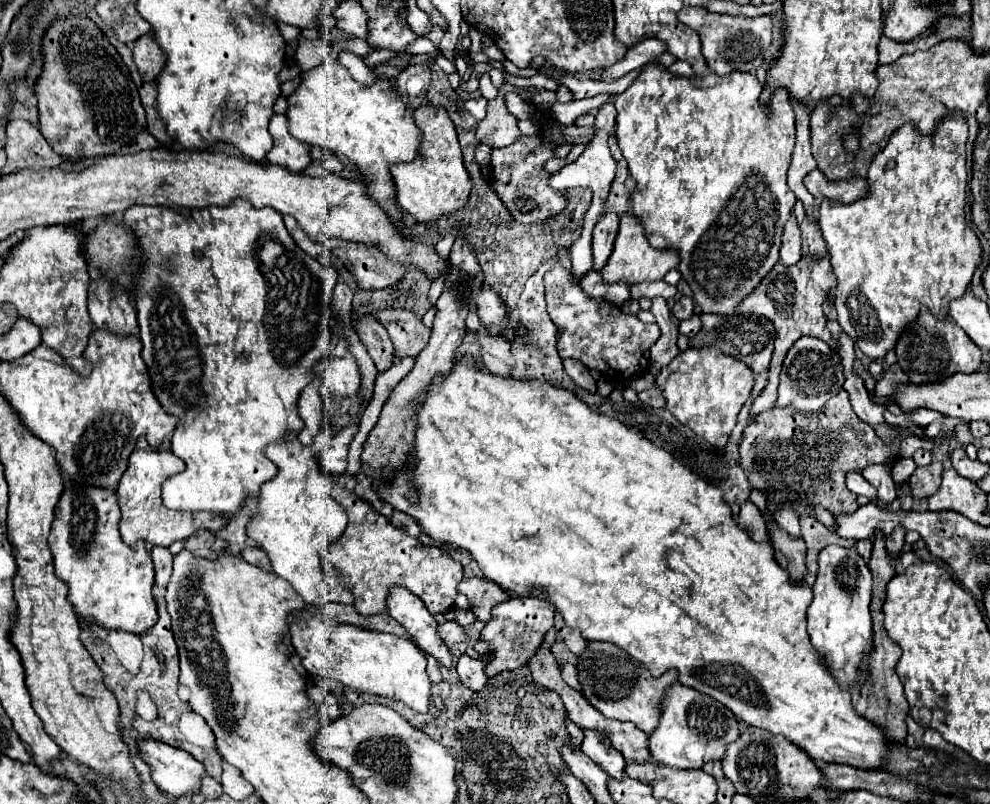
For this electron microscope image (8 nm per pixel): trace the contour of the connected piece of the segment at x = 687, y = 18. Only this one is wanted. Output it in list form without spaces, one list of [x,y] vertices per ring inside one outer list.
[[[683,6],[677,14],[679,22],[697,30],[701,36],[701,50],[707,60],[707,66],[715,74],[729,74],[729,72],[755,72],[763,64],[759,52],[763,52],[771,44],[771,16],[759,18],[743,18],[743,16],[729,16],[729,14],[713,14],[705,8]]]

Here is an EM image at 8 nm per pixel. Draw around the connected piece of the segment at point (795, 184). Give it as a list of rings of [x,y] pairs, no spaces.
[[[791,102],[795,116],[797,116],[797,138],[795,138],[795,150],[791,156],[791,166],[789,166],[789,188],[793,190],[793,194],[803,202],[807,214],[813,214],[815,210],[815,198],[807,192],[807,188],[803,186],[803,176],[807,176],[807,172],[815,170],[815,158],[811,156],[811,136],[809,136],[809,116],[811,110],[807,106],[803,106],[801,102]]]

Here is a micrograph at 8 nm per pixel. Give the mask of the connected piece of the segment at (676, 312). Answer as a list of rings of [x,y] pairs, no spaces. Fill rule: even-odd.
[[[681,296],[681,298],[673,304],[671,314],[673,314],[675,318],[679,318],[679,320],[687,320],[687,318],[691,318],[691,316],[693,316],[693,300]]]

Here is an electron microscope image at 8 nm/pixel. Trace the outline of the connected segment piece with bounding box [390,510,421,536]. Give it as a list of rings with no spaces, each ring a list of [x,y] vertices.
[[[394,510],[390,521],[395,527],[405,530],[405,532],[411,534],[411,536],[419,536],[419,534],[421,534],[421,528],[419,528],[415,519],[407,516],[407,514],[403,514],[403,512]]]

